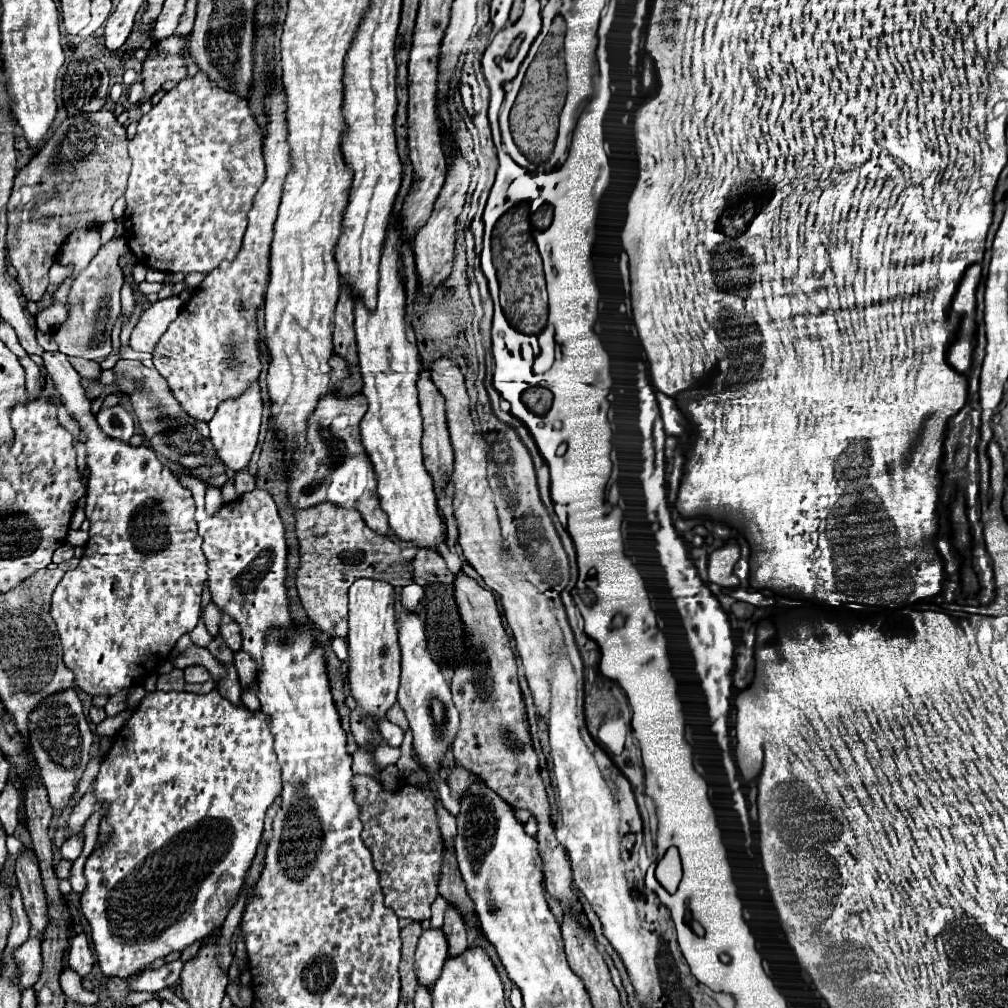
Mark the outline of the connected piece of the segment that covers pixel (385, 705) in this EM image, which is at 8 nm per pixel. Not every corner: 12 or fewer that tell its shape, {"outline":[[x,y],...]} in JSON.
{"outline":[[393,586],[349,588],[349,688],[363,716],[397,702]]}

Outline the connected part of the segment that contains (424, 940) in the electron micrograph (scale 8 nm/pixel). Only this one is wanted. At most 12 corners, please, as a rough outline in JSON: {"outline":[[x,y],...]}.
{"outline":[[425,930],[415,952],[421,986],[433,988],[447,960],[441,930]]}

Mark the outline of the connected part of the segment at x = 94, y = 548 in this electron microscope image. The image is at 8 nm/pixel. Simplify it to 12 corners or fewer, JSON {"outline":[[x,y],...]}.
{"outline":[[63,352],[41,358],[87,432],[79,566],[55,588],[89,696],[151,674],[197,626],[195,500],[101,432]]}

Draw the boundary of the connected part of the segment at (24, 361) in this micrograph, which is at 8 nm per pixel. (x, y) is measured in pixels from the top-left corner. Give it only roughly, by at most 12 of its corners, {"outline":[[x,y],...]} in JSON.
{"outline":[[25,354],[19,358],[27,372],[27,392],[37,394],[39,366]]}

